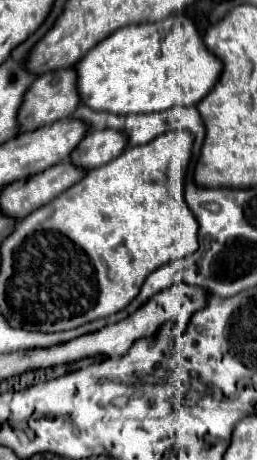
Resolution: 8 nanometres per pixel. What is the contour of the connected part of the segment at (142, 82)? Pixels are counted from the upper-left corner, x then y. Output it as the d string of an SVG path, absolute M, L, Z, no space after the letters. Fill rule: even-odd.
M172 16L162 22L134 24L116 30L106 40L96 44L74 66L74 70L76 70L76 92L80 96L82 106L110 114L150 114L174 106L198 104L216 84L222 64L214 54L206 50L194 22L190 22L186 16Z

